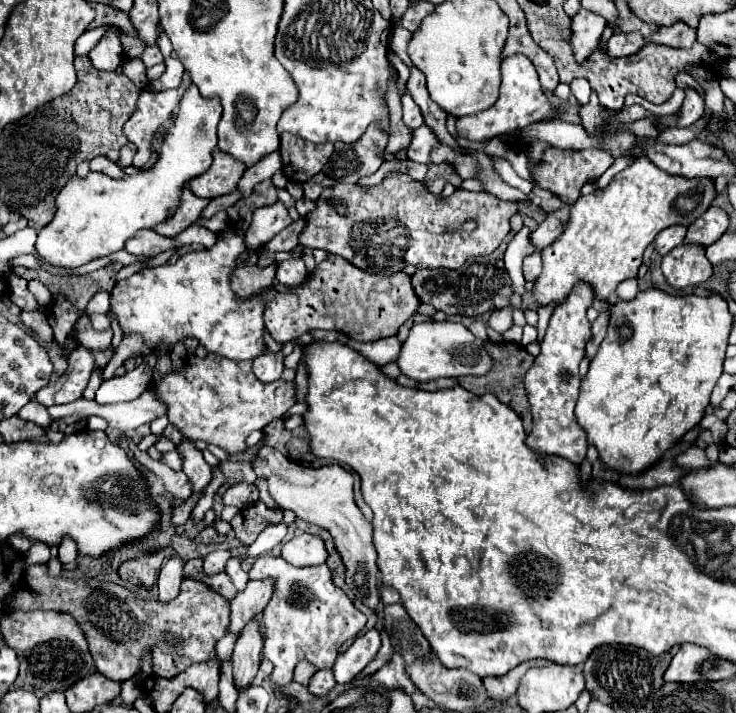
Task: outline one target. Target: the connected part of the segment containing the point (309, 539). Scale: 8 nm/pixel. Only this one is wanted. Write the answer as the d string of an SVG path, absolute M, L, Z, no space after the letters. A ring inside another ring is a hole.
M302 533L282 545L282 559L296 567L314 567L328 561L328 551L320 535Z

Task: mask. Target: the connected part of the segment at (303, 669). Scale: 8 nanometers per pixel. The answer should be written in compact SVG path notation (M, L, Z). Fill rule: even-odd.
M298 663L294 671L294 681L298 681L300 685L308 685L314 673L316 673L316 667L312 663Z

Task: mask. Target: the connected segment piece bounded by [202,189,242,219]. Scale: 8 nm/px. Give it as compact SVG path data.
M234 189L232 193L226 193L226 195L220 195L220 197L214 197L212 201L210 201L210 205L202 211L202 217L212 217L216 211L222 211L222 209L228 209L228 207L232 207L234 203L238 203L242 199L242 195L240 195L240 191L238 189Z

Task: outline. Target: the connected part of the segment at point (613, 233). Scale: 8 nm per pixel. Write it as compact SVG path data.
M636 157L624 171L604 189L582 195L570 209L570 221L556 243L542 251L544 271L536 279L534 297L540 305L552 301L562 303L578 281L588 281L596 299L614 297L616 285L628 277L636 277L644 249L654 237L670 225L690 225L716 199L714 179L684 179L668 175L650 159Z

